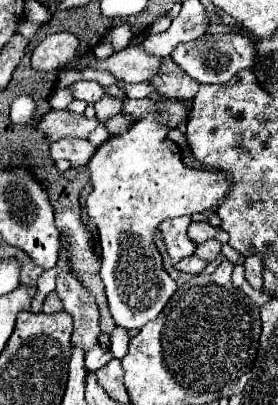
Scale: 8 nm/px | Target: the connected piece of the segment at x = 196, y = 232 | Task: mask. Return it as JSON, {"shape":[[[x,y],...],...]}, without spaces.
{"shape":[[[190,223],[190,227],[188,227],[188,237],[190,237],[196,245],[200,245],[200,243],[204,243],[204,241],[208,241],[208,239],[216,239],[216,241],[220,241],[220,243],[228,243],[228,233],[222,231],[220,227],[212,227],[210,223]]]}

